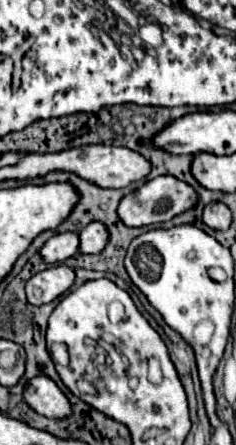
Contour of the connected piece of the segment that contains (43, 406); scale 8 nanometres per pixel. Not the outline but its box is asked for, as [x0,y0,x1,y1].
[23,376,73,418]

